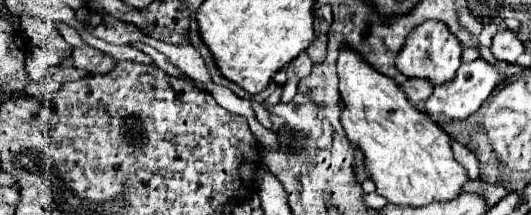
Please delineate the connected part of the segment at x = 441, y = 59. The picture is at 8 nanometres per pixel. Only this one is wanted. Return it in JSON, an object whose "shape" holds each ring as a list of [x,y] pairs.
{"shape":[[[426,21],[408,35],[404,49],[400,51],[400,55],[396,55],[396,69],[406,77],[428,79],[432,87],[436,87],[440,83],[448,83],[454,79],[460,67],[460,55],[462,55],[460,43],[448,31],[448,27],[438,21]]]}

